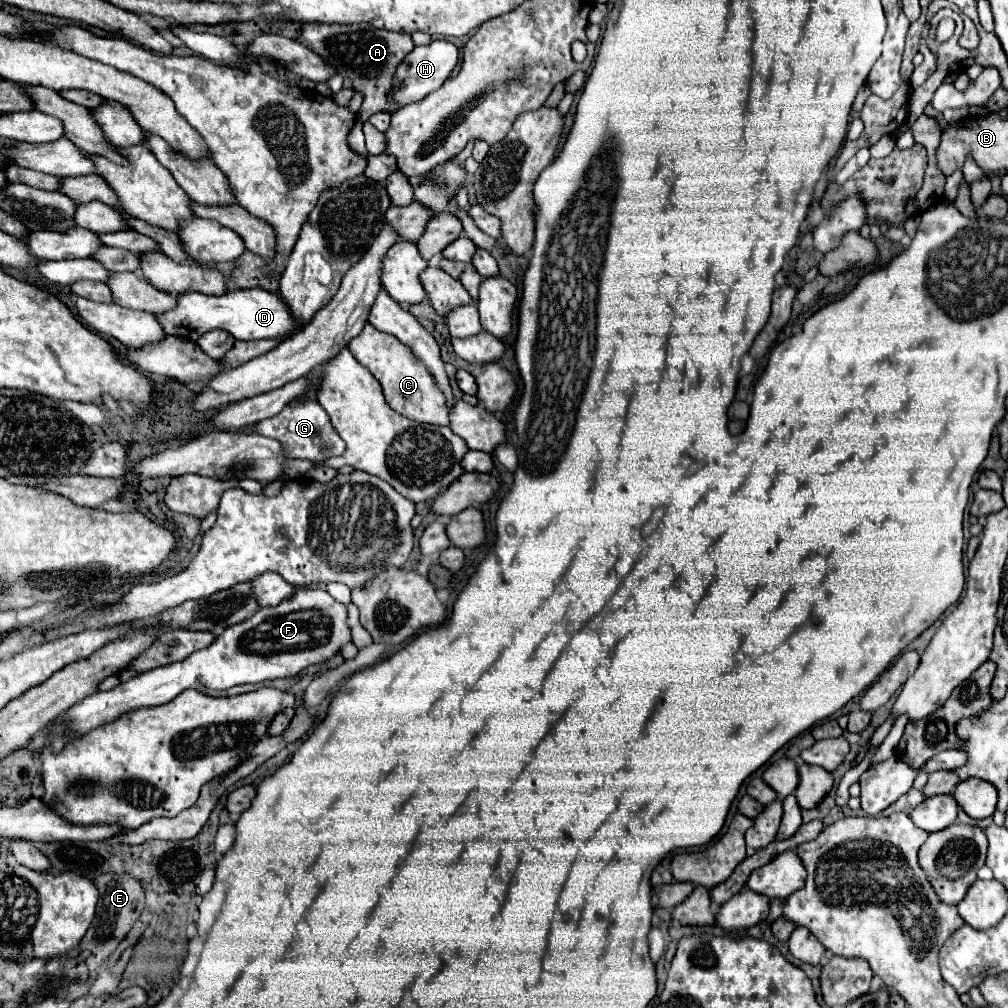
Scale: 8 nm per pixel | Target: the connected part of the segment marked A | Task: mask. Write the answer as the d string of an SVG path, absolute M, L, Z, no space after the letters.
M303 24L301 32L303 44L307 44L313 52L323 56L337 72L343 72L345 76L351 78L353 90L363 92L365 100L363 106L357 114L359 122L367 122L369 116L377 112L395 112L395 106L387 102L387 94L391 92L391 82L395 68L399 62L409 54L415 46L409 34L403 32L387 32L387 30L377 30L371 24Z

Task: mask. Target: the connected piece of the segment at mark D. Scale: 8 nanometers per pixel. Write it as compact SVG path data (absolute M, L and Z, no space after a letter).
M243 288L243 290L227 290L221 296L205 296L199 292L185 292L177 296L175 308L165 314L155 314L165 328L165 336L177 336L187 340L197 340L205 332L225 330L235 340L261 340L261 338L277 338L287 336L297 330L297 322L293 320L285 302L263 288Z

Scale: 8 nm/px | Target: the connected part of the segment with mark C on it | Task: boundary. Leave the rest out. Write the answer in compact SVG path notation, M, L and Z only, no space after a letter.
M369 322L365 324L363 332L353 338L351 342L351 354L379 380L383 388L383 396L387 404L401 416L415 420L415 422L427 422L437 426L449 424L449 408L445 402L445 394L441 388L437 388L437 382L433 376L429 376L429 370L425 364L421 364L405 344L401 344L395 336L379 332Z

